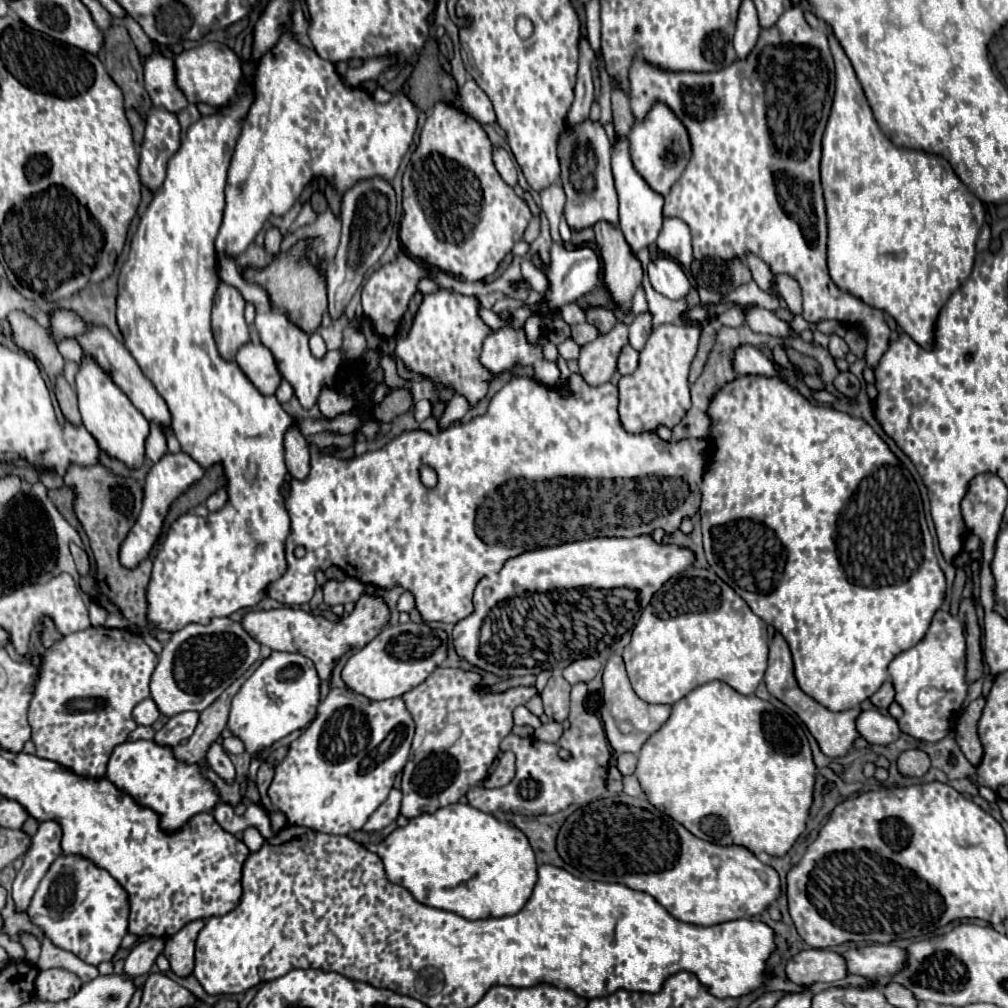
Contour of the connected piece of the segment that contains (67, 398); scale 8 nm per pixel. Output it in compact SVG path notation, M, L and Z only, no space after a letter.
M59 375L55 379L55 397L57 397L57 403L59 403L65 419L71 421L73 425L81 425L81 415L79 415L79 407L77 407L77 393L65 381L63 375Z

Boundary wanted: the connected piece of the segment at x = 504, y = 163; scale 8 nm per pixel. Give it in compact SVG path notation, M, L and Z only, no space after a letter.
M493 147L493 163L499 175L505 179L505 183L513 187L517 183L517 167L511 153L503 147Z

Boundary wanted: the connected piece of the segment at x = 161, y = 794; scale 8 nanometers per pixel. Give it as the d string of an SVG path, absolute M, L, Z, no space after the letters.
M125 741L117 745L107 763L107 779L133 797L135 803L159 815L159 827L167 835L177 833L199 813L211 813L219 803L215 785L201 773L197 763L179 761L173 749L155 741Z

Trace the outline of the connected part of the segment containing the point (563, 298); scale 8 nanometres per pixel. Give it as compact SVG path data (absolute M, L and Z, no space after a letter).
M553 242L553 245L551 245L551 267L549 269L551 269L549 271L549 283L551 283L551 287L545 293L543 311L561 309L565 303L577 301L581 295L585 295L587 291L591 291L597 285L597 281L599 281L601 257L589 245L575 247L575 249L566 249L562 245L557 245L557 242Z

